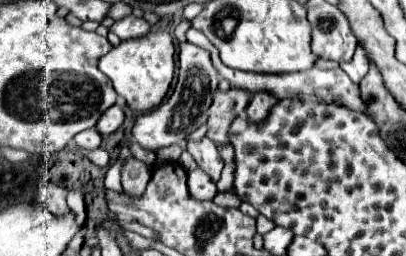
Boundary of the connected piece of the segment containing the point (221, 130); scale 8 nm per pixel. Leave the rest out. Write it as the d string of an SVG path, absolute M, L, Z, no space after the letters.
M230 87L228 91L216 91L214 103L210 107L208 117L208 137L216 143L228 143L228 127L234 117L246 109L252 93L240 91L238 87Z

